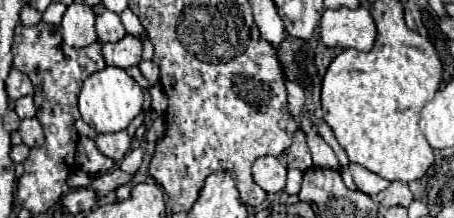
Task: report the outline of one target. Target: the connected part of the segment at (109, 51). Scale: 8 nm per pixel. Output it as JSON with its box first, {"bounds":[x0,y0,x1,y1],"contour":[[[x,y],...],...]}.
{"bounds":[103,35,141,69],"contour":[[[125,35],[121,41],[103,43],[103,57],[107,65],[117,65],[121,69],[129,69],[141,63],[141,39]]]}

